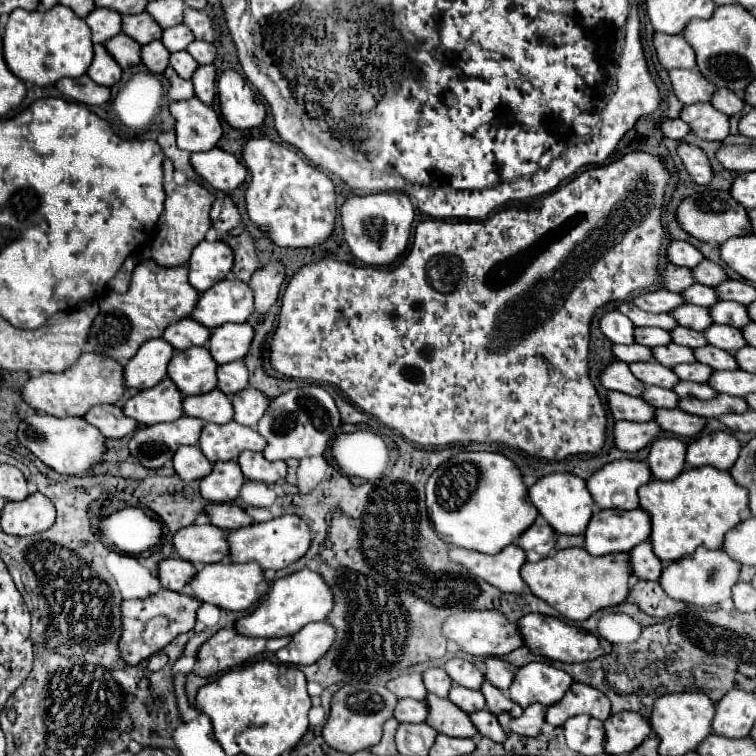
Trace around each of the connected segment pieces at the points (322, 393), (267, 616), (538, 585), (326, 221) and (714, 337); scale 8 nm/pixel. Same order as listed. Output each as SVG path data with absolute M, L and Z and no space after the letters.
M309 383L275 397L267 413L261 417L257 431L267 439L267 447L263 451L265 459L287 461L287 459L305 459L311 455L323 455L325 449L335 439L339 427L341 427L341 417L333 397L321 385Z
M301 569L293 575L277 579L269 595L257 605L257 609L237 621L235 631L243 637L291 637L311 621L325 621L327 613L331 611L331 605L333 593L323 581L323 577L317 577L317 573L309 569Z
M569 547L557 551L555 555L547 555L537 563L525 563L521 567L521 577L529 585L535 597L549 603L563 617L571 621L585 621L595 611L619 605L627 599L631 565L629 565L629 553L611 553L593 557L585 549Z
M267 137L249 139L243 159L251 173L251 183L245 191L249 217L273 243L279 247L313 247L333 233L337 215L335 185L323 171Z
M713 323L709 329L703 331L703 335L707 337L709 345L715 345L715 347L731 351L731 353L737 353L741 347L747 345L741 329L739 327L731 327L731 325Z

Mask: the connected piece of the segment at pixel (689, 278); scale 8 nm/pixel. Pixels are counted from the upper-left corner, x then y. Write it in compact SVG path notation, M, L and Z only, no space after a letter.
M667 265L663 273L663 287L671 289L675 293L683 293L687 287L695 285L695 277L691 269L687 267L677 267L677 265Z

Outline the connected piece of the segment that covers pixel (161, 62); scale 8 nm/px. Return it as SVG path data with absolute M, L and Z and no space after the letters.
M153 41L149 45L143 45L141 49L141 57L143 57L143 63L147 65L147 69L151 73L163 73L169 65L169 51L167 47L163 47L161 41Z

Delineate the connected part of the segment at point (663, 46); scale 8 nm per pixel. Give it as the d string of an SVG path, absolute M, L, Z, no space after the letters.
M655 33L653 45L665 69L695 69L697 67L695 51L681 35Z

